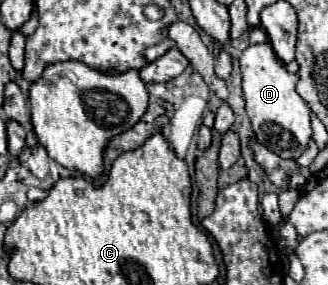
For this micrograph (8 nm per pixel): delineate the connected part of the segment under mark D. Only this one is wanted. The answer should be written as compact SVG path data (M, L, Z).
M270 43L250 45L240 57L240 71L242 71L242 93L246 101L246 113L250 117L256 139L276 155L282 155L288 149L290 159L298 159L308 149L308 143L312 139L312 125L310 125L312 111L308 103L294 89L298 75L286 71L284 63L278 61Z

